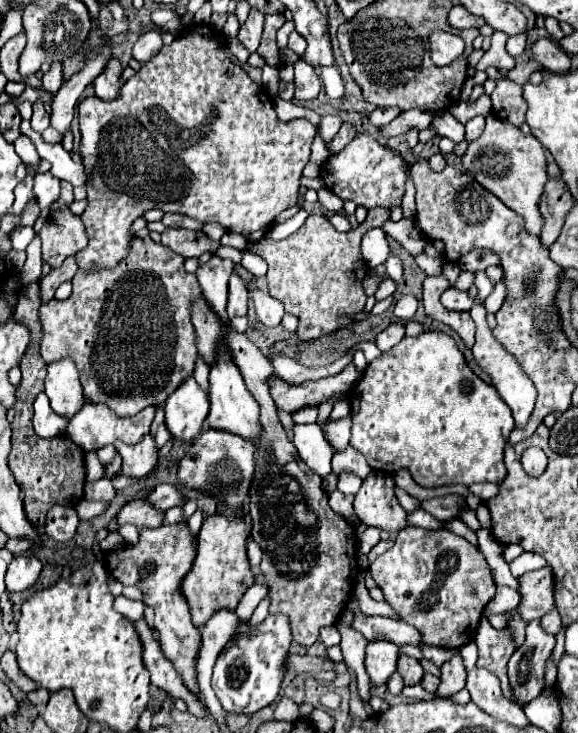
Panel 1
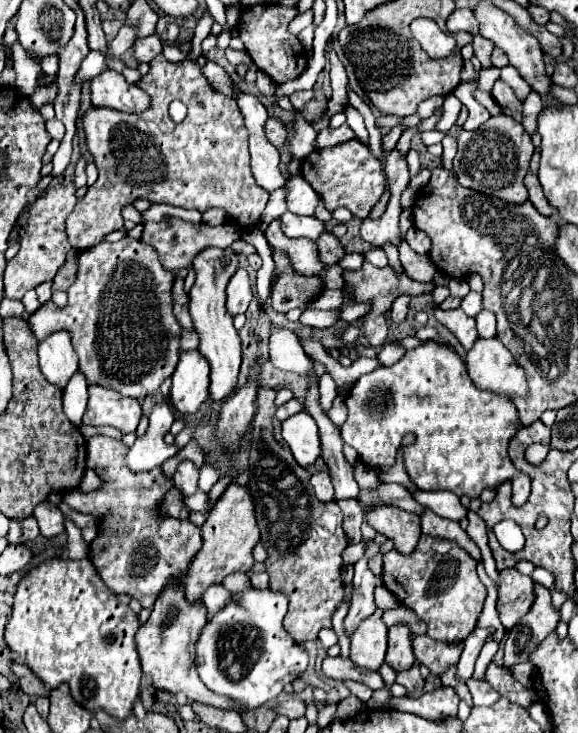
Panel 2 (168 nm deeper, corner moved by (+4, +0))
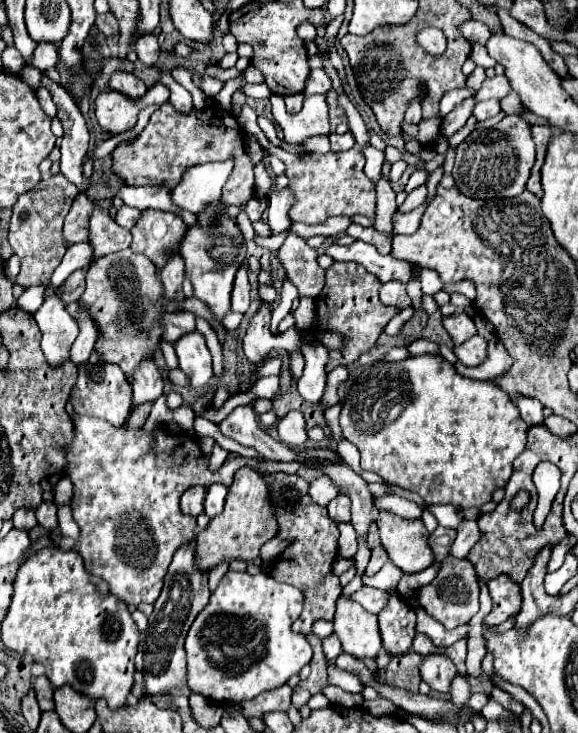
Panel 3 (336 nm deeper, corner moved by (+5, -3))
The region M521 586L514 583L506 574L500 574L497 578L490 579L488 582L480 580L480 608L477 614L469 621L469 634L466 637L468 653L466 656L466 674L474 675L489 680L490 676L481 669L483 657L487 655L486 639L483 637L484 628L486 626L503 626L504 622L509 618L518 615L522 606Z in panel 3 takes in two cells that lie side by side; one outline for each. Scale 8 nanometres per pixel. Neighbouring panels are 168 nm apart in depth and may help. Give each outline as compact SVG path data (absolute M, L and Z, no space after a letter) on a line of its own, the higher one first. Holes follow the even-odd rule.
M506 574L487 582L492 609L485 616L485 626L503 626L509 618L518 615L522 606L521 586Z
M480 580L480 608L477 614L469 621L469 634L466 637L468 653L466 656L466 674L474 675L489 680L490 676L481 669L483 657L487 655L486 639L483 637L484 628L486 627L485 616L492 609L492 600L489 596L488 585L486 581Z

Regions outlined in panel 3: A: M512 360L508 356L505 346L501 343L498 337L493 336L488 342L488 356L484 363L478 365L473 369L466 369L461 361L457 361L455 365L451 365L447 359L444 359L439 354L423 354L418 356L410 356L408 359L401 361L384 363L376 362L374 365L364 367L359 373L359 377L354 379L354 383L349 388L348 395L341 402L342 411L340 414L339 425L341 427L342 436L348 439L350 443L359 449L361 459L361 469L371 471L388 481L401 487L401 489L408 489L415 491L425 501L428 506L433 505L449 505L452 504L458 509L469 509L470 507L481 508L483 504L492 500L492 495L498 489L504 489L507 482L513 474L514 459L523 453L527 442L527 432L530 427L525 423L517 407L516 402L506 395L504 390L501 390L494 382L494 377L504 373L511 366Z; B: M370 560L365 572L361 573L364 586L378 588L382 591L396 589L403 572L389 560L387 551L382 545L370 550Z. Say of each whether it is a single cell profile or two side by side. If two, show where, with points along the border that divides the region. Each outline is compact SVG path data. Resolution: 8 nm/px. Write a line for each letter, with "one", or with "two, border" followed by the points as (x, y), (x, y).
A: two, border (454, 365), (454, 368), (461, 374), (473, 378), (491, 380)
B: two, border (389, 560), (372, 576), (368, 576), (363, 572)

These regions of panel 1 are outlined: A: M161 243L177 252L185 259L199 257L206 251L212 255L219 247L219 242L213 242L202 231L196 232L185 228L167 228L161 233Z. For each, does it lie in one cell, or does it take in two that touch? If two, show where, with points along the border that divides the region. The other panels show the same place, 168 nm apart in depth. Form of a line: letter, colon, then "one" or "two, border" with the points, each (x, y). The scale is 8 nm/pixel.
A: one

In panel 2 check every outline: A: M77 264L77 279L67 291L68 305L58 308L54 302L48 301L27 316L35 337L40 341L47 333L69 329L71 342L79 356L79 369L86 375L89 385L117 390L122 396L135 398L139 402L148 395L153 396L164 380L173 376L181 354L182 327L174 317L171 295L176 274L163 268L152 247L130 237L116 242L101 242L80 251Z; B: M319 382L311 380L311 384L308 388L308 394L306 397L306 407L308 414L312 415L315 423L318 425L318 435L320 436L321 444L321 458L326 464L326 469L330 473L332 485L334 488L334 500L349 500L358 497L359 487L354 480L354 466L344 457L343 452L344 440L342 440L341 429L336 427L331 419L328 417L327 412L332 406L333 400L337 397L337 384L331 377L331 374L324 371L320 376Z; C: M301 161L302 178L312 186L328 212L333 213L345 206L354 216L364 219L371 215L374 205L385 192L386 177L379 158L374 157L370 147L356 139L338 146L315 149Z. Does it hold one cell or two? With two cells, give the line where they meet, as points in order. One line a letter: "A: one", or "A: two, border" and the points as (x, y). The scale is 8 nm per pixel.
A: one
B: two, border (317, 382), (318, 403), (326, 413)
C: one

